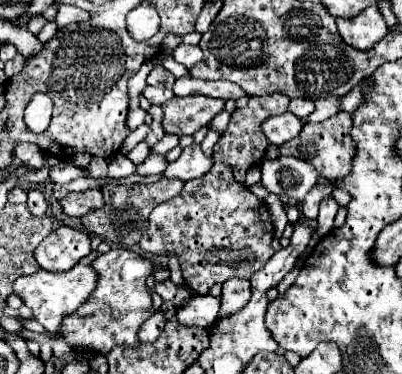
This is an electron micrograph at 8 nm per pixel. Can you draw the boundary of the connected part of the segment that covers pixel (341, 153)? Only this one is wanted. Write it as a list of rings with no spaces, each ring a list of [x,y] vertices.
[[[337,113],[327,121],[321,123],[305,123],[303,131],[299,133],[299,139],[289,141],[289,155],[299,153],[299,157],[307,157],[305,153],[301,153],[303,145],[313,145],[313,165],[317,169],[317,173],[329,181],[345,177],[349,173],[351,167],[351,159],[355,155],[355,143],[349,137],[349,129],[351,129],[351,115],[349,113]]]

